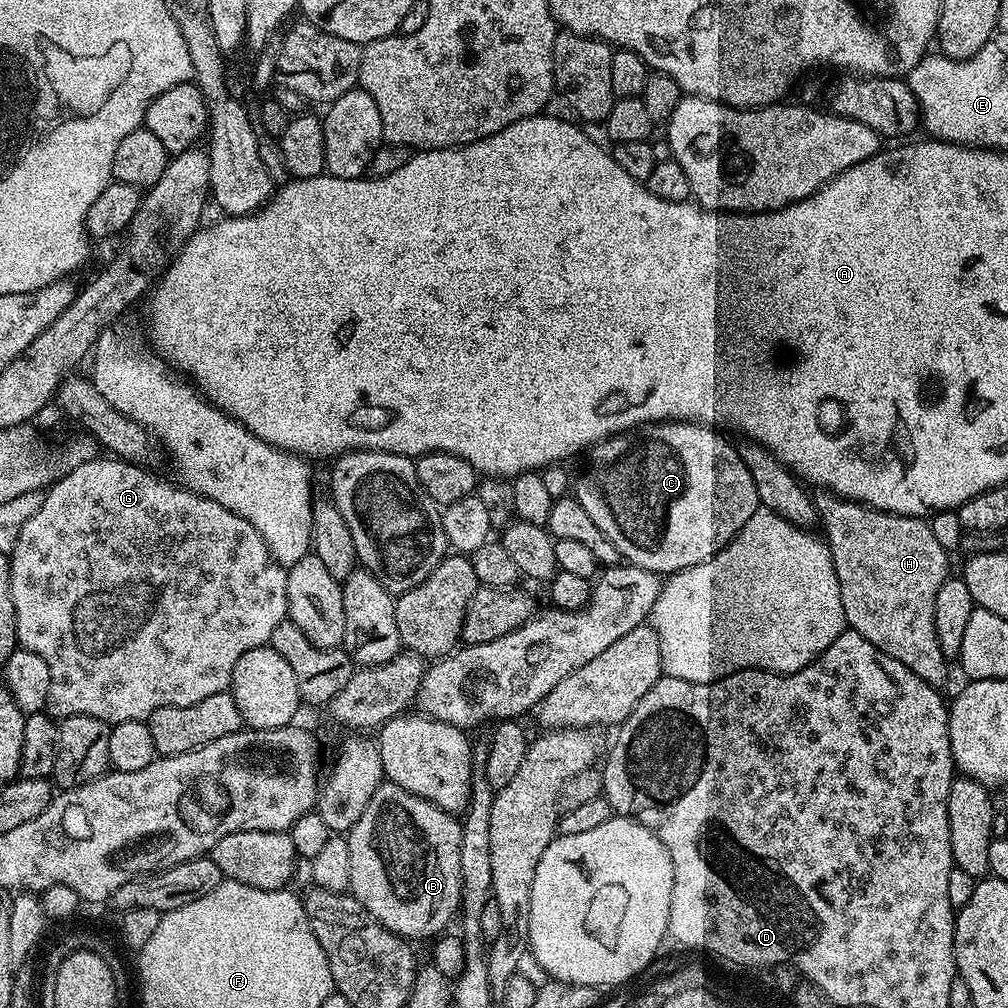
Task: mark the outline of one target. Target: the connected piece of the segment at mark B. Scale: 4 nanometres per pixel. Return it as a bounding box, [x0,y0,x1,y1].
[346,782,462,942]

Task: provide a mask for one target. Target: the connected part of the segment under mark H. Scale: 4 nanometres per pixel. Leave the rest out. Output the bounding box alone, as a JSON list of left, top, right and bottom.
[814,490,950,689]

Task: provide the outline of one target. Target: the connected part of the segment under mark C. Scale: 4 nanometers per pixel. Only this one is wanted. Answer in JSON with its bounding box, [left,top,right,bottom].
[574,420,761,574]

